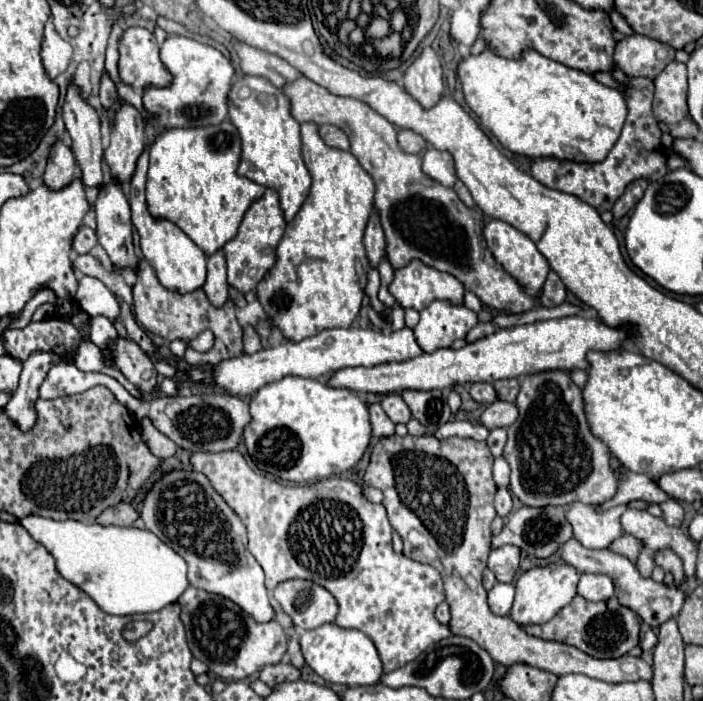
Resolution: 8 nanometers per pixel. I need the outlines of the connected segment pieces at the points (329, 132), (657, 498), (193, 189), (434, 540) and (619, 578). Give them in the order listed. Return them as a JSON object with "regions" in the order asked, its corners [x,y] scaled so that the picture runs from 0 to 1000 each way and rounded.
{"regions":[[[[472,177],[455,180],[455,194],[458,194],[458,200],[461,200],[467,208],[486,211],[486,214],[495,214],[495,211],[498,211],[498,203],[495,203],[492,188],[489,188],[486,183],[481,183],[481,180],[472,180]]],[[[885,668],[882,670],[882,693],[879,693],[876,708],[862,713],[862,716],[856,716],[856,719],[851,719],[848,728],[856,730],[856,728],[865,728],[865,725],[890,719],[890,716],[896,716],[902,710],[913,710],[913,713],[939,719],[939,716],[950,713],[950,705],[936,693],[936,688],[930,682]]],[[[319,171],[316,177],[310,180],[284,180],[284,183],[242,183],[236,188],[230,188],[230,194],[222,197],[222,203],[213,208],[213,240],[211,240],[209,257],[208,257],[208,288],[213,302],[219,308],[228,308],[228,311],[236,311],[236,314],[245,314],[250,322],[256,322],[256,328],[262,328],[262,334],[267,334],[276,348],[282,348],[293,362],[304,362],[307,357],[316,354],[316,348],[321,348],[321,342],[330,342],[333,340],[333,331],[339,331],[339,320],[344,317],[344,308],[350,305],[350,297],[356,297],[356,291],[361,285],[367,285],[373,277],[376,277],[376,265],[353,257],[350,251],[341,251],[336,243],[339,243],[339,234],[341,234],[341,194],[339,194],[339,185],[336,180],[327,174],[327,171]]],[[[560,619],[541,625],[529,636],[526,662],[518,676],[518,690],[532,693],[546,705],[543,719],[552,728],[558,753],[573,772],[573,790],[592,802],[612,805],[626,816],[632,827],[632,850],[643,873],[640,899],[680,916],[697,930],[706,947],[717,950],[745,944],[791,964],[825,959],[871,976],[927,970],[927,950],[913,939],[902,939],[896,933],[882,939],[842,939],[811,919],[760,910],[737,896],[725,879],[703,879],[697,873],[691,842],[686,839],[686,813],[691,810],[700,782],[697,745],[706,736],[700,722],[706,705],[700,656],[703,653],[691,631],[677,631],[671,625],[640,622],[634,628],[623,628],[617,619],[578,619],[575,625]]],[[[808,770],[799,782],[797,790],[802,796],[805,805],[817,807],[825,816],[842,816],[842,819],[865,819],[873,830],[873,850],[879,853],[879,859],[890,867],[896,867],[902,876],[908,876],[925,896],[936,896],[939,890],[945,890],[953,882],[962,882],[970,862],[973,862],[973,847],[964,836],[947,836],[947,833],[936,833],[925,825],[913,825],[908,810],[890,796],[882,793],[871,785],[836,785],[828,776],[822,776],[822,770]]]]}

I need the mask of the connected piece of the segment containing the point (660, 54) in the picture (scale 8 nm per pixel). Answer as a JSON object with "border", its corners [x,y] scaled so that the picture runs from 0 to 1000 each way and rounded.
{"border":[[[899,49],[876,63],[873,91],[893,108],[916,108],[930,114],[956,86],[962,71],[945,60],[913,49]]]}

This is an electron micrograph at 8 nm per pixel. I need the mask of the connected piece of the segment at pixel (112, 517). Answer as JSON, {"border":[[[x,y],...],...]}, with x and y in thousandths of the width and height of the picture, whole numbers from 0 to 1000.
{"border":[[[174,716],[159,725],[151,725],[151,730],[145,730],[137,745],[139,748],[162,748],[162,750],[188,750],[196,736],[199,733],[193,730],[193,725],[188,719]]]}

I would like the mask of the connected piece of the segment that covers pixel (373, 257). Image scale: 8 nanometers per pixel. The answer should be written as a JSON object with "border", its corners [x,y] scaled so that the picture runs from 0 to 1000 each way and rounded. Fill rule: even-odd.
{"border":[[[529,302],[523,322],[521,322],[521,334],[518,334],[518,351],[521,351],[521,362],[523,362],[523,377],[529,382],[535,382],[541,377],[541,371],[546,368],[546,337],[543,337],[543,322],[538,320],[538,305]]]}

